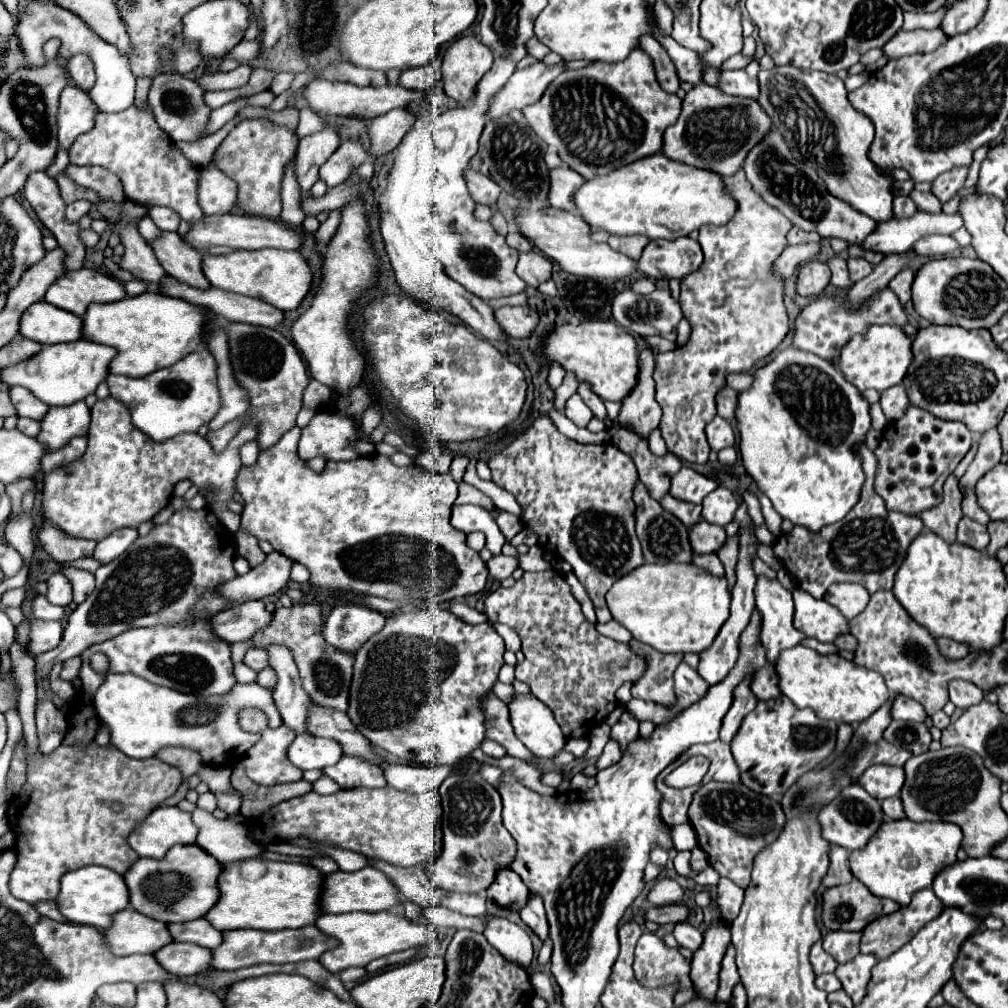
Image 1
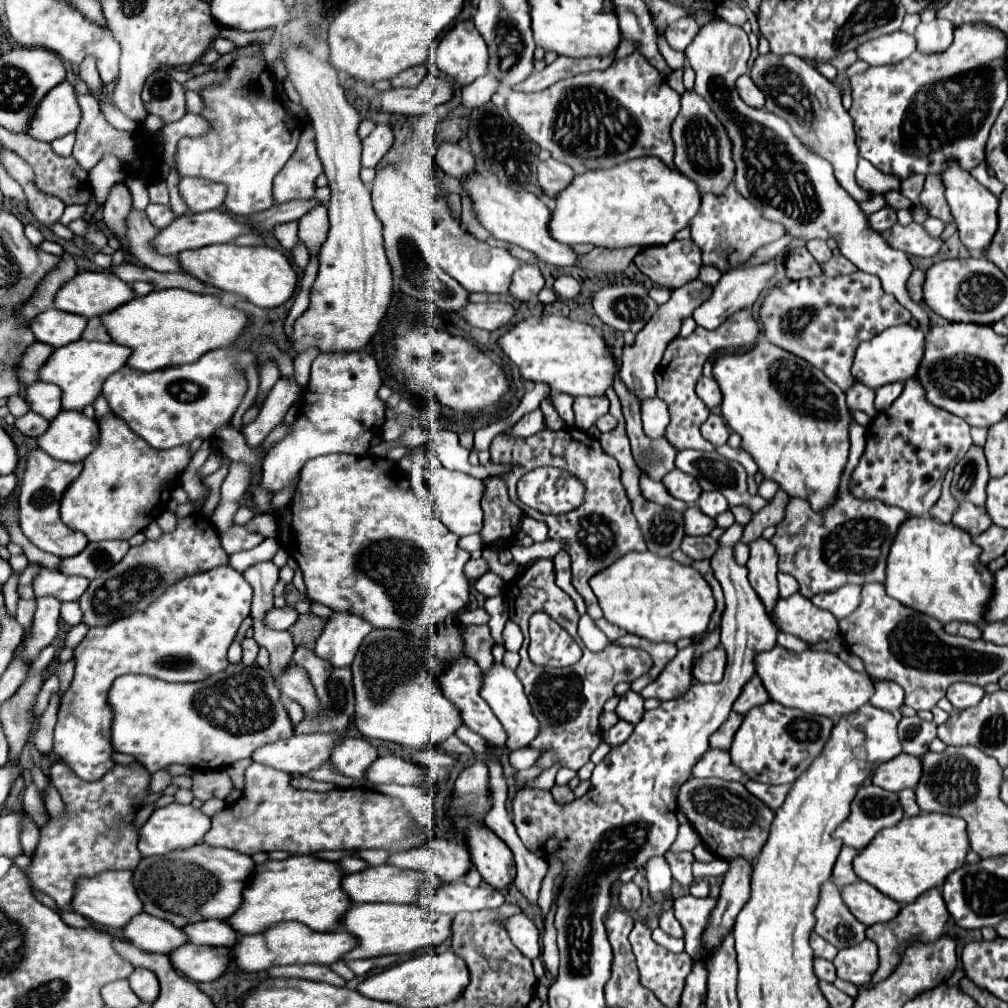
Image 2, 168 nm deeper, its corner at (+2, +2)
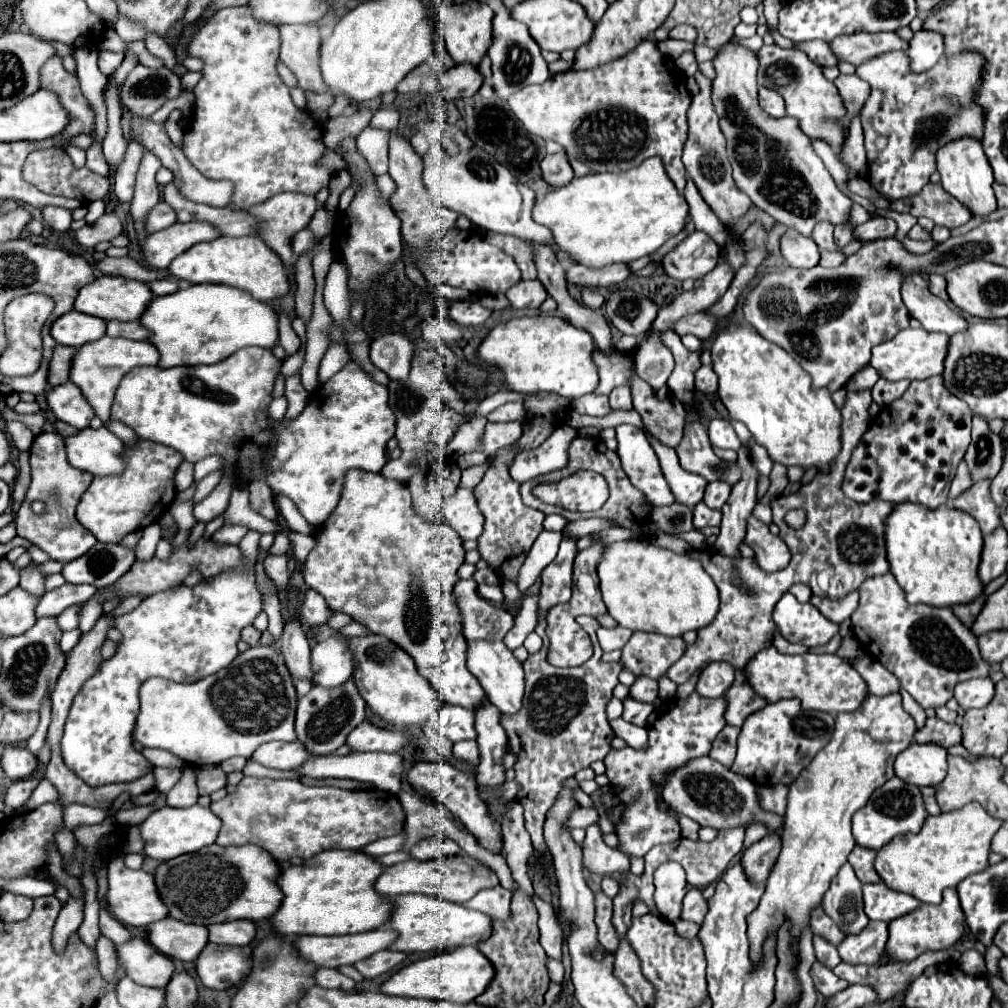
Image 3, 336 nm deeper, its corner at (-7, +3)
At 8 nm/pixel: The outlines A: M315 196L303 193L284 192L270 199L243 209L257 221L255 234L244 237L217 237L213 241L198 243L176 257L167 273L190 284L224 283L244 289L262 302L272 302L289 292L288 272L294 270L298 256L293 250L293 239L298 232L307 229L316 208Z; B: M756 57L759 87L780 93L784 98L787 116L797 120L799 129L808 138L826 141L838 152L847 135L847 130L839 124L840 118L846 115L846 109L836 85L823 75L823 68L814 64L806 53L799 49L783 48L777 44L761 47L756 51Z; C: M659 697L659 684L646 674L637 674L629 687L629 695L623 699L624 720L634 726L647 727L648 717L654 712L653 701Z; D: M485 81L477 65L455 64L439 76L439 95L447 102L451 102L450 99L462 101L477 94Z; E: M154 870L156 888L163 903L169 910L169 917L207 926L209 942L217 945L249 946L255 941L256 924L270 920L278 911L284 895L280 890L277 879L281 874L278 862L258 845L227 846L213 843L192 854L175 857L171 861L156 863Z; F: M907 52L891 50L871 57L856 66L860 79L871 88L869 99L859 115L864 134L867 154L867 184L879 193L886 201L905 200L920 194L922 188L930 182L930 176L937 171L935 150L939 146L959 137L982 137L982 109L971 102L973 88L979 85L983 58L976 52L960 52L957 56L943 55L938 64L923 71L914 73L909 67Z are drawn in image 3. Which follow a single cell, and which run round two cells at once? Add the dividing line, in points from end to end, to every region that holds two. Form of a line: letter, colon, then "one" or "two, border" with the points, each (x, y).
A: two, border (254, 235), (259, 236), (263, 240), (288, 271)
B: one
C: two, border (629, 695), (641, 700), (652, 704)
D: one
E: two, border (256, 923), (253, 920), (236, 919), (213, 923), (207, 926)
F: one

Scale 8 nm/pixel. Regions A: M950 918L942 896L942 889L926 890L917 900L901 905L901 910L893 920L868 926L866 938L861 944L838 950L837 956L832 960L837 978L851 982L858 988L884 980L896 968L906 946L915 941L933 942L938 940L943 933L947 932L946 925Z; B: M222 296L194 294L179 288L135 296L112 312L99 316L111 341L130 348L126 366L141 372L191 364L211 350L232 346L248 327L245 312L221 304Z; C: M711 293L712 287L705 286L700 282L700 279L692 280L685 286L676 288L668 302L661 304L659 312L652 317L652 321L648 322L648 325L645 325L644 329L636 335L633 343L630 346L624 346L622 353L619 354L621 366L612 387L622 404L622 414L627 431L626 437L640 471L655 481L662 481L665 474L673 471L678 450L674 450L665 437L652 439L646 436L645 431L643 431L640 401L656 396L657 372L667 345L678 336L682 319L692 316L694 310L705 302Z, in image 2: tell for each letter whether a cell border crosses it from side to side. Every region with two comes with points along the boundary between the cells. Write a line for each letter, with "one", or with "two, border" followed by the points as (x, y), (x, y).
A: two, border (866, 937), (876, 946), (879, 962), (872, 975), (872, 982)
B: one
C: two, border (618, 374), (625, 387), (640, 400)

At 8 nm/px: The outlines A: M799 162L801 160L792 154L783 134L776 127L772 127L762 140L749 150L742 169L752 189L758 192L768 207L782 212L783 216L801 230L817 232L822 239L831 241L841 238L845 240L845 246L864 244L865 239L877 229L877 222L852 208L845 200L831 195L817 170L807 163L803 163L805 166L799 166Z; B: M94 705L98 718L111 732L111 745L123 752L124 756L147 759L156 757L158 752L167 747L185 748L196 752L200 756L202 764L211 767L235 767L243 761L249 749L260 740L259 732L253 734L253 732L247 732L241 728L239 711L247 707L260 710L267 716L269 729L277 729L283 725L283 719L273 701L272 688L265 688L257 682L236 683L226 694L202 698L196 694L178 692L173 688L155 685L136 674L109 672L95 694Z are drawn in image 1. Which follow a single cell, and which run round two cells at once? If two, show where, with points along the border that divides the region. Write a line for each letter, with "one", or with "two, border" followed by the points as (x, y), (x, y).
A: one
B: one

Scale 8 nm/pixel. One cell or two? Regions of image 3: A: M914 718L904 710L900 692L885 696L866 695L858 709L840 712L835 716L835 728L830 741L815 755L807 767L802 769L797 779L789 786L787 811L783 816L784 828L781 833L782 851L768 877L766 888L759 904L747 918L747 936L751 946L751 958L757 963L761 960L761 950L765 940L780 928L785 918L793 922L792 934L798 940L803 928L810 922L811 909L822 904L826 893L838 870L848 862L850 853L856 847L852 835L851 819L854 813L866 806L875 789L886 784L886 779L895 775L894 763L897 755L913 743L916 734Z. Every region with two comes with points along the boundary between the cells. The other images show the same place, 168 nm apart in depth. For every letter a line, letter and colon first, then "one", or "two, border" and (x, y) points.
A: one

